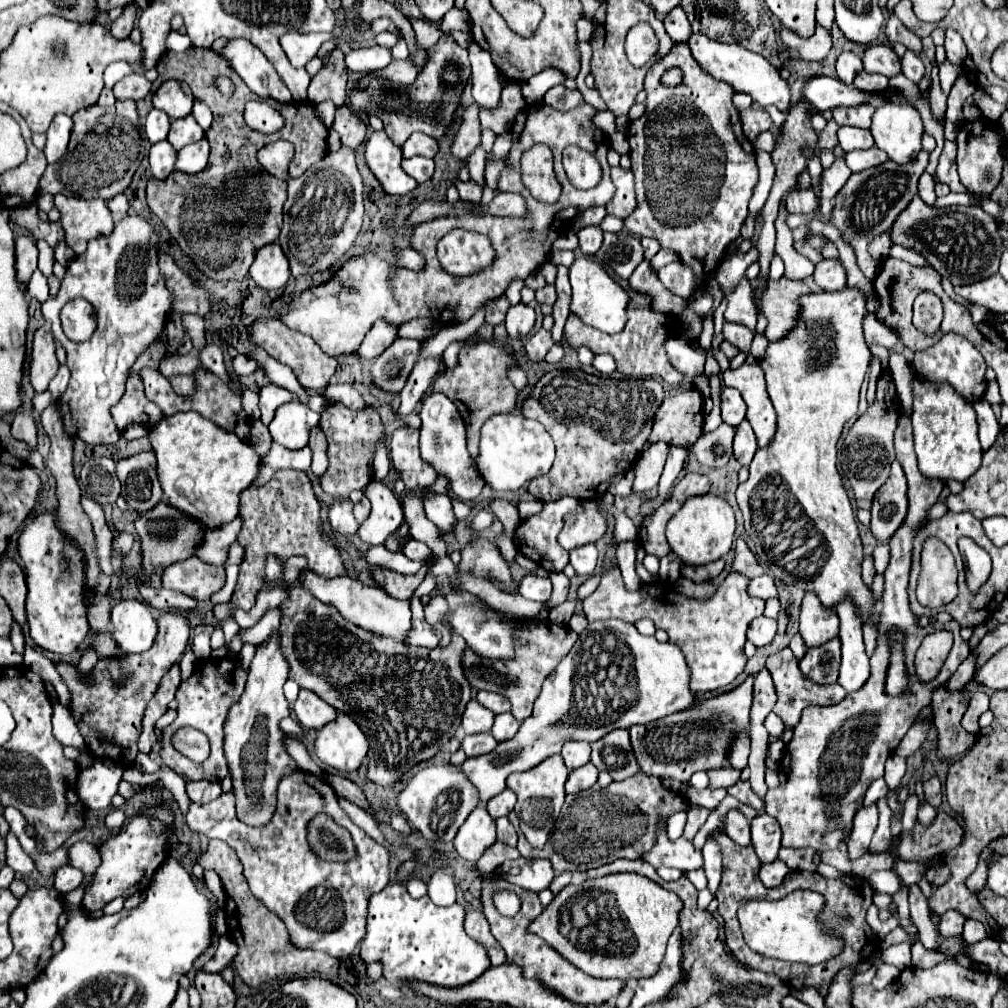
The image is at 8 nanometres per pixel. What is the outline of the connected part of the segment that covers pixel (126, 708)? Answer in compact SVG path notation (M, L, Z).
M164 613L158 617L158 635L154 645L142 653L124 653L118 657L102 657L90 673L92 685L82 683L78 667L66 661L56 661L54 667L72 693L72 719L86 741L86 749L94 759L110 759L124 769L134 767L138 755L138 737L142 733L142 717L148 701L160 687L160 679L168 667L182 659L190 635L190 625L180 613Z

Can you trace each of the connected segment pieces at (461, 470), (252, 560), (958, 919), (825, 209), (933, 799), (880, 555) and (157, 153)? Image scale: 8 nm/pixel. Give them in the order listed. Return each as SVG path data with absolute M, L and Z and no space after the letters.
M432 391L424 399L420 419L422 419L422 427L420 427L422 459L432 463L434 469L448 479L452 493L460 501L476 499L482 493L484 483L482 483L482 477L478 475L478 469L474 467L474 459L470 457L470 453L466 449L466 425L464 425L462 415L458 413L456 405L444 393Z
M284 469L276 471L266 485L256 487L254 483L240 495L240 515L244 519L238 543L244 547L246 555L240 565L238 583L228 603L214 605L214 617L218 623L234 619L236 609L248 611L254 607L254 599L264 585L264 565L268 555L274 555L280 563L286 563L292 555L302 555L308 559L308 571L334 579L346 575L346 567L340 551L334 547L332 539L324 533L320 521L320 503L314 497L314 489L304 471Z
M950 909L950 911L946 911L944 915L940 915L940 927L938 927L938 929L940 929L942 935L946 935L946 937L958 937L958 935L962 935L964 923L966 923L964 915L958 913L958 911L954 911L954 909Z
M836 157L834 163L822 171L820 175L820 211L822 215L830 215L832 211L832 199L842 189L846 179L852 175L852 171L846 167L842 157Z
M932 777L932 779L924 781L924 799L936 809L940 807L940 803L942 803L942 785L940 785L938 777Z
M880 543L876 549L874 549L874 567L878 573L884 573L888 565L888 545L886 543Z
M158 141L150 147L148 159L150 159L152 175L156 179L162 179L172 173L174 163L176 163L176 151L174 151L174 147L170 147L168 141Z

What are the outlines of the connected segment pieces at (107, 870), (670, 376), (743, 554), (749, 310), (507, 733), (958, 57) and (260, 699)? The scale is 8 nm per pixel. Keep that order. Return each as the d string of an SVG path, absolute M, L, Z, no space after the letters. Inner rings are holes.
M150 809L148 815L138 815L130 825L126 825L124 833L118 833L116 837L110 837L104 845L100 845L100 855L102 855L102 865L98 867L92 883L86 889L86 895L82 899L82 907L86 911L96 911L102 909L106 903L110 903L116 897L130 897L134 893L140 893L146 889L150 883L154 871L158 865L164 863L166 859L166 839L162 835L152 833L148 825L148 817L158 817L166 825L172 825L172 815L170 811L162 809Z
M630 293L628 321L626 321L626 327L618 335L602 335L602 331L588 327L588 325L582 325L582 321L574 315L568 317L566 327L564 327L564 341L570 347L576 349L576 347L584 345L592 353L610 353L616 359L618 367L628 367L628 373L624 373L624 375L630 375L630 377L654 377L656 375L670 385L678 385L684 379L684 375L678 373L670 365L670 361L662 349L662 343L668 335L670 335L670 317L652 313L648 299L638 293Z
M736 539L736 547L734 547L734 561L730 565L730 573L740 573L748 579L758 577L764 573L764 569L758 565L756 557L750 553L750 549L746 547L746 543L742 539Z
M744 277L740 285L728 294L728 309L724 313L728 323L738 323L748 327L750 331L756 329L757 310L752 301L752 283Z
M500 713L500 715L496 715L494 727L490 733L494 735L496 741L506 741L506 739L512 739L516 735L518 727L520 727L520 723L514 719L512 713Z
M946 29L944 47L946 47L946 57L948 57L952 63L962 65L962 59L966 57L966 47L964 47L962 37L960 37L954 29Z
M274 631L262 645L256 647L256 655L250 665L250 675L240 701L230 709L224 723L224 751L232 773L238 819L248 825L262 825L270 821L276 807L276 787L282 775L296 769L296 763L282 747L284 733L278 729L278 721L290 715L288 701L282 693L282 685L288 679L288 663L278 647L278 633Z

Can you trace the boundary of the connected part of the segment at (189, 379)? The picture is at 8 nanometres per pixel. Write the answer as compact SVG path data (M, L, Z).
M174 375L174 377L168 377L168 381L172 383L172 387L174 387L174 391L178 395L188 397L188 395L196 393L196 379L194 379L194 375Z

